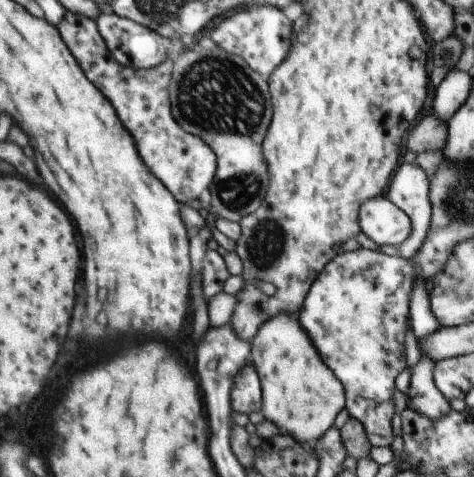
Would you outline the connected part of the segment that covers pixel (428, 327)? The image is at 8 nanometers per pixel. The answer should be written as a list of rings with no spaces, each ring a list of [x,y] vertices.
[[[417,275],[413,280],[411,280],[412,286],[412,298],[409,301],[409,322],[413,330],[413,334],[416,337],[416,340],[426,337],[428,334],[431,334],[435,328],[438,327],[436,318],[431,314],[428,302],[428,292],[424,287],[424,278]]]

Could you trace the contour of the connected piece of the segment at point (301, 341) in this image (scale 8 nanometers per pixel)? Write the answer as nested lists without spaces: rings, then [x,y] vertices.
[[[281,312],[273,320],[261,326],[252,340],[250,359],[263,382],[265,378],[265,402],[262,410],[265,420],[273,422],[281,432],[291,435],[304,446],[316,445],[332,428],[339,412],[346,405],[344,382],[321,358],[311,336],[299,322],[299,318]]]

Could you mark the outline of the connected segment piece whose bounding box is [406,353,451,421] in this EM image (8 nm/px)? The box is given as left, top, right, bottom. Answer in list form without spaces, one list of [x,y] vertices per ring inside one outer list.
[[[421,353],[421,361],[411,366],[406,407],[432,421],[439,421],[451,410],[449,400],[432,381],[431,361]]]

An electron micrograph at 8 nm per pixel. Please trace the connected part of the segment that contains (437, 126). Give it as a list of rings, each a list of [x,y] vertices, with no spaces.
[[[423,116],[413,132],[409,134],[409,142],[405,141],[407,151],[418,154],[425,150],[437,150],[445,144],[446,124],[433,116]]]

